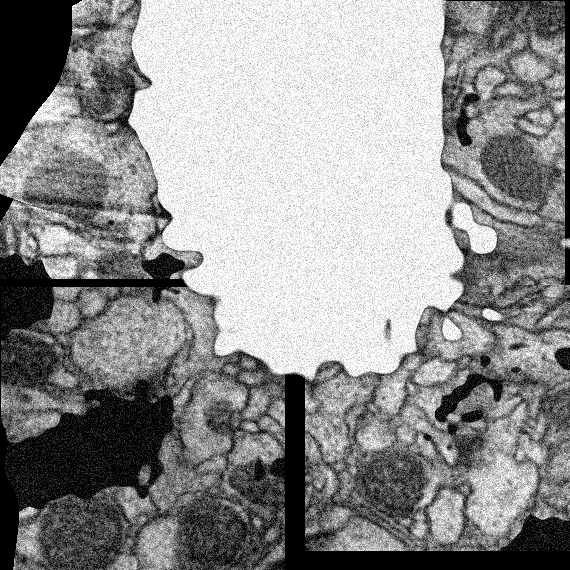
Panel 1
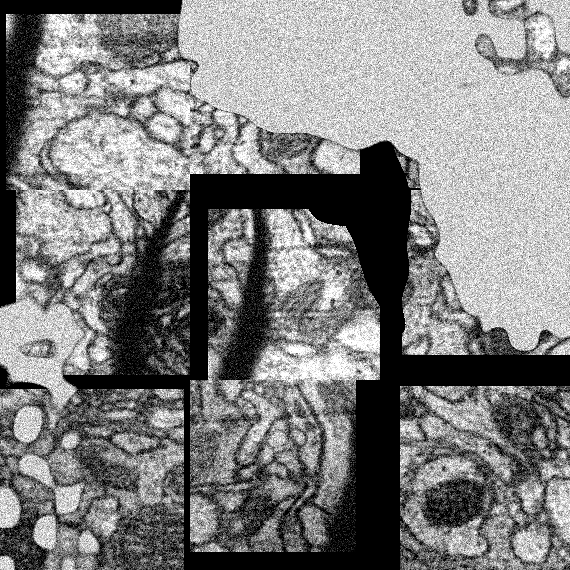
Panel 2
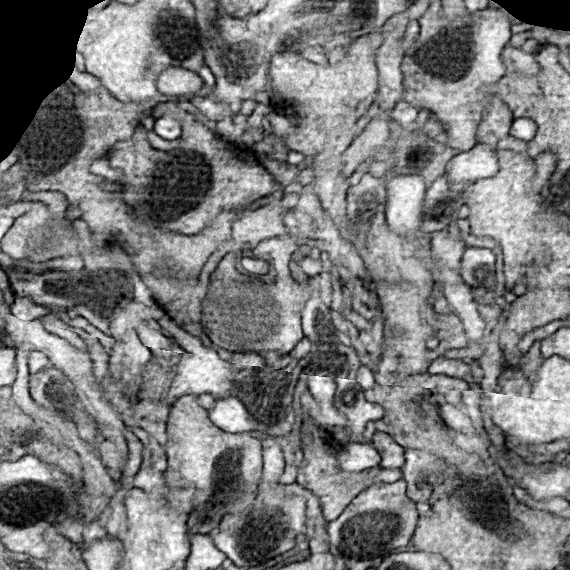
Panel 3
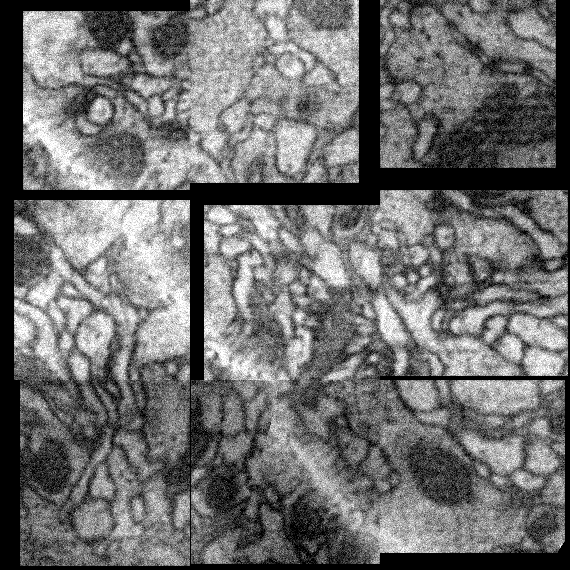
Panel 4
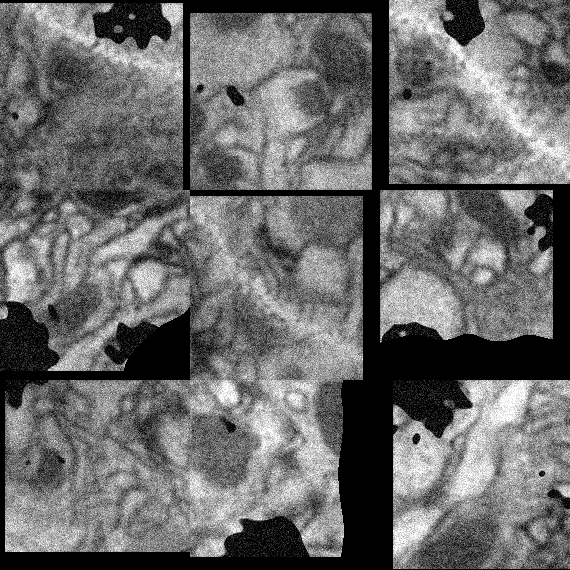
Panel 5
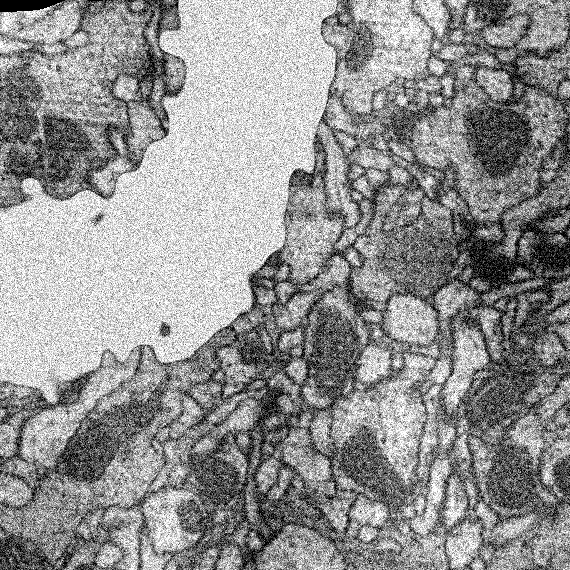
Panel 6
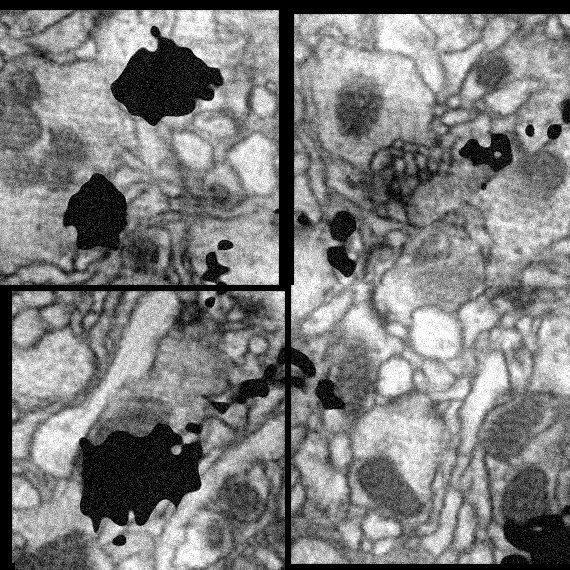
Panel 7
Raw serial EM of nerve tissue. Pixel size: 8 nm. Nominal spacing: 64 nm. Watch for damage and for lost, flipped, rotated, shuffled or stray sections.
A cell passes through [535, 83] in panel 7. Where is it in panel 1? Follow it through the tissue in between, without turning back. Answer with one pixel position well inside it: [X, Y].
[529, 68]

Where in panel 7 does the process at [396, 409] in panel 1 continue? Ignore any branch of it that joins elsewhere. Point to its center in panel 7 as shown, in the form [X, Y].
[341, 449]

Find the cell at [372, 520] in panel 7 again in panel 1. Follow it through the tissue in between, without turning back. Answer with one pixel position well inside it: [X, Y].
[447, 516]

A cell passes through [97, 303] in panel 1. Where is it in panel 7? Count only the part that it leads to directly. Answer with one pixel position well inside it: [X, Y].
[58, 316]

